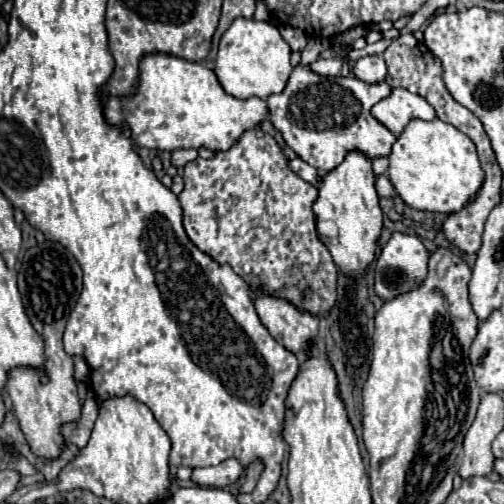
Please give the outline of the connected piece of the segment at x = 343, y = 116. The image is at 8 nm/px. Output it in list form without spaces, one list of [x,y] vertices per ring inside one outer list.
[[[298,65],[284,91],[270,95],[266,103],[270,121],[282,133],[286,145],[318,171],[328,171],[340,165],[348,149],[360,149],[370,159],[390,153],[396,135],[388,133],[370,113],[370,107],[388,93],[390,87],[384,81],[368,85],[356,77],[322,77]]]

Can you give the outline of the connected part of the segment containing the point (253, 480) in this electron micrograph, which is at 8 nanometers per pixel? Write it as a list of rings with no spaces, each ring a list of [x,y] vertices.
[[[256,459],[256,461],[250,463],[250,467],[248,467],[248,471],[246,471],[246,481],[244,481],[244,485],[240,487],[242,493],[250,493],[250,491],[256,487],[262,469],[264,469],[264,463],[262,463],[260,459]]]

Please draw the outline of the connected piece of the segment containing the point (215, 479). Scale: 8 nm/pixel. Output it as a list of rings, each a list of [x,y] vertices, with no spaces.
[[[226,459],[216,467],[200,467],[192,471],[192,481],[202,487],[226,487],[238,481],[244,467],[238,459]]]

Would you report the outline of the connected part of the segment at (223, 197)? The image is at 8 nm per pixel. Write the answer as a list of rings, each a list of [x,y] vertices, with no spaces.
[[[250,129],[250,131],[244,131],[242,137],[228,149],[228,151],[216,151],[212,159],[202,159],[202,157],[196,157],[194,161],[186,163],[184,165],[184,189],[182,193],[178,195],[180,203],[182,203],[182,209],[184,209],[184,229],[190,237],[190,241],[204,253],[208,253],[212,259],[216,259],[218,263],[228,263],[236,275],[240,275],[248,285],[250,289],[256,289],[256,287],[264,287],[266,293],[272,293],[276,297],[282,297],[290,303],[294,303],[298,309],[304,309],[304,311],[310,311],[312,315],[318,315],[320,311],[324,315],[328,315],[328,309],[332,309],[332,305],[336,303],[336,265],[332,261],[332,255],[328,253],[326,245],[320,241],[318,233],[316,233],[316,217],[312,213],[312,201],[316,201],[316,187],[306,183],[304,179],[296,177],[296,173],[292,173],[288,169],[288,159],[282,155],[282,149],[280,145],[274,141],[272,135],[260,131],[260,129]]]

